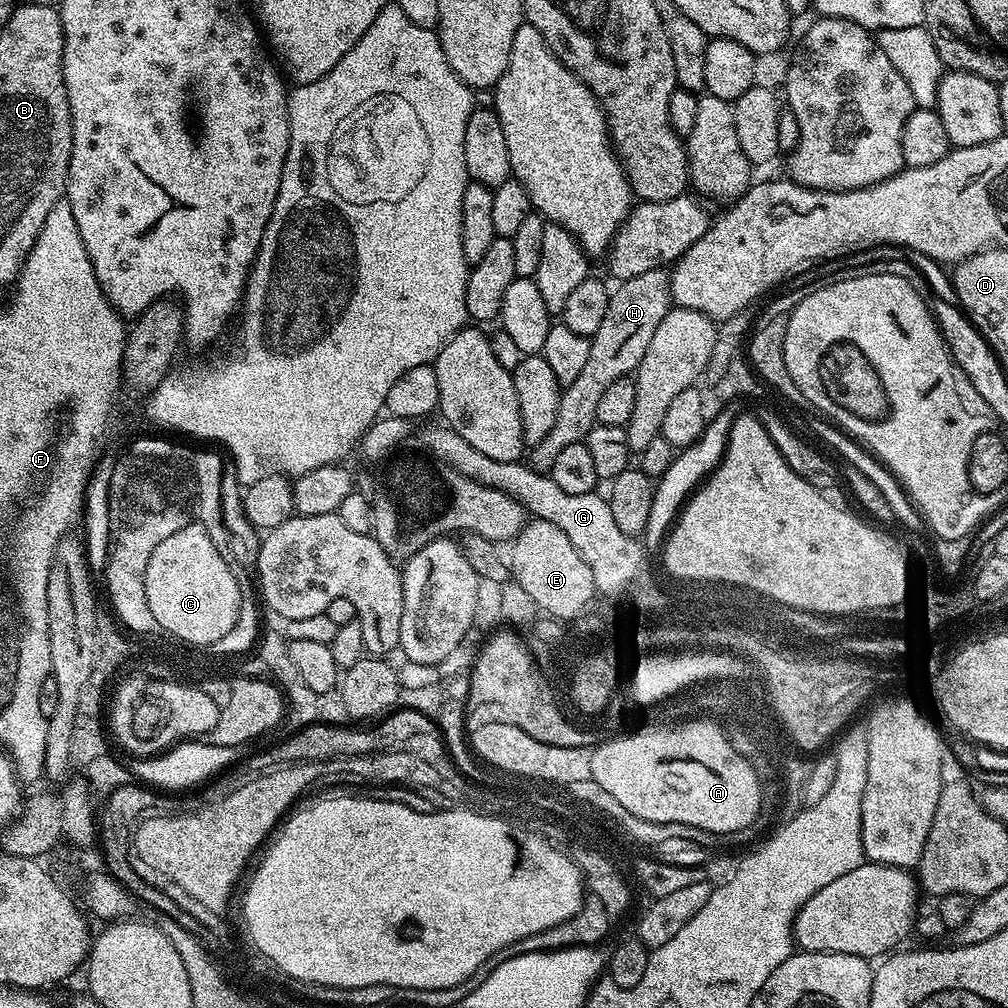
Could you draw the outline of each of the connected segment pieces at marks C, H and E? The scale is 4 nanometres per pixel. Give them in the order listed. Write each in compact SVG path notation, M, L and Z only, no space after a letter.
M200 523L187 524L159 540L147 563L145 590L158 629L188 646L210 646L225 637L239 618L240 594L233 565L214 546Z
M664 268L646 270L646 274L638 274L634 278L623 281L620 289L613 291L608 298L606 318L602 318L602 326L598 326L595 336L591 337L590 355L586 358L584 369L578 373L574 382L563 385L558 402L558 418L554 422L550 434L542 438L531 449L531 467L545 474L551 473L558 454L566 450L566 446L587 441L588 431L596 427L596 411L598 402L602 402L602 394L614 386L614 382L631 377L642 362L642 354L646 354L646 346L650 346L650 338L654 338L654 330L658 330L658 322L668 313L670 307L670 276Z
M529 519L525 523L524 529L517 534L515 540L511 541L510 548L512 548L511 575L514 577L515 583L520 584L522 590L526 590L526 594L530 594L530 598L534 598L537 609L541 613L561 622L572 622L582 610L582 606L592 596L597 595L594 574L590 574L590 566L586 566L586 562L582 562L582 554L578 554L578 550L574 550L570 538L566 538L566 534L562 534L562 530L558 530L558 526L545 520Z

